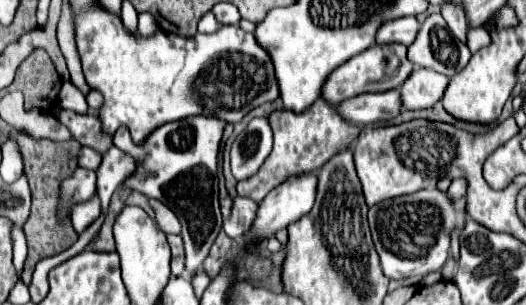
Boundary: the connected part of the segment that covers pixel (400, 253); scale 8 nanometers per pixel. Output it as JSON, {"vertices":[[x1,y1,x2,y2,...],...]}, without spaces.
{"vertices":[[436,187,388,199,368,209,374,247,380,255,382,271,390,279,406,279,414,275,424,277,432,271,440,271,450,253,450,233,454,227,462,229,464,221,466,211,458,211,446,193,438,191]]}

